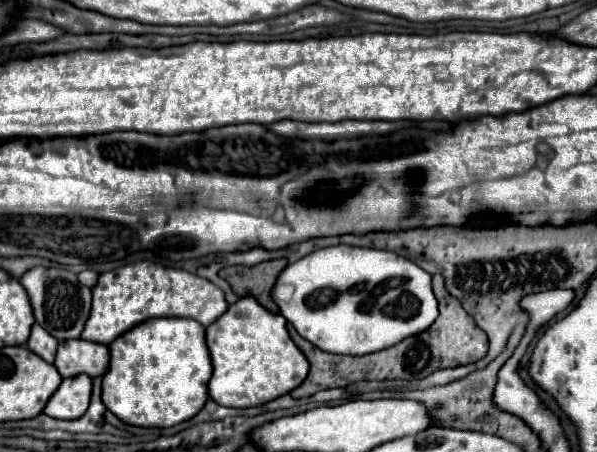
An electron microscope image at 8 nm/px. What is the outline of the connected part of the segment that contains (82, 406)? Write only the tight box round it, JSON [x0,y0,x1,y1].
[45,375,91,419]

